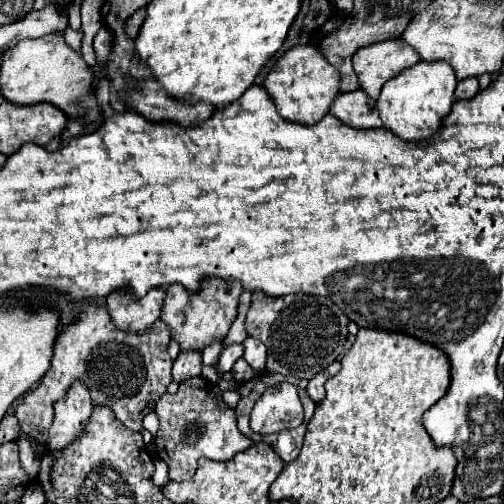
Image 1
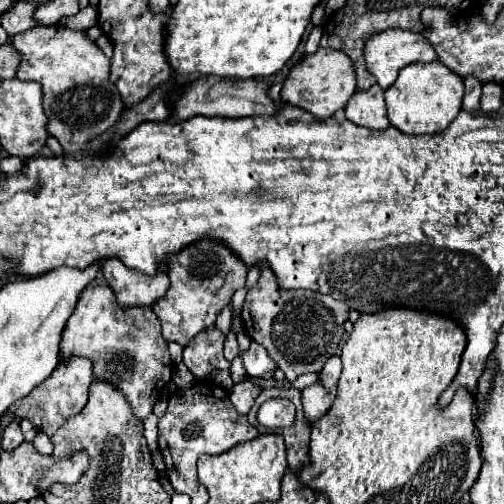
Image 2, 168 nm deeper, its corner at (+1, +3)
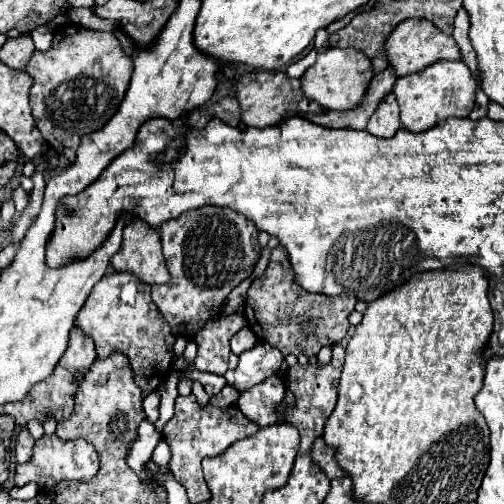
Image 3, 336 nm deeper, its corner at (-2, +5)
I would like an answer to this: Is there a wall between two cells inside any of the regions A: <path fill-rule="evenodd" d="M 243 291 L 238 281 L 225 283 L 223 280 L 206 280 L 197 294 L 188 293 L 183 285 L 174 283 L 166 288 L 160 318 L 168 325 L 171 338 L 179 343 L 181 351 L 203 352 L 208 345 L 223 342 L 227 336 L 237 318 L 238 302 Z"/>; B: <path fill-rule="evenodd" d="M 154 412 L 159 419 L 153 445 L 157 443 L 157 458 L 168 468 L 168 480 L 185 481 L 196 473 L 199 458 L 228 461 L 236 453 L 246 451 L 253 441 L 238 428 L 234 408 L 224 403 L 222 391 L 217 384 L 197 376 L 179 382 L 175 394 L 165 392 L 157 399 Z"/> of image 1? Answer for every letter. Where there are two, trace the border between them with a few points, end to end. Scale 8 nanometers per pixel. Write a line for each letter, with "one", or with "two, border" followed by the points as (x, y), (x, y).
A: one
B: one

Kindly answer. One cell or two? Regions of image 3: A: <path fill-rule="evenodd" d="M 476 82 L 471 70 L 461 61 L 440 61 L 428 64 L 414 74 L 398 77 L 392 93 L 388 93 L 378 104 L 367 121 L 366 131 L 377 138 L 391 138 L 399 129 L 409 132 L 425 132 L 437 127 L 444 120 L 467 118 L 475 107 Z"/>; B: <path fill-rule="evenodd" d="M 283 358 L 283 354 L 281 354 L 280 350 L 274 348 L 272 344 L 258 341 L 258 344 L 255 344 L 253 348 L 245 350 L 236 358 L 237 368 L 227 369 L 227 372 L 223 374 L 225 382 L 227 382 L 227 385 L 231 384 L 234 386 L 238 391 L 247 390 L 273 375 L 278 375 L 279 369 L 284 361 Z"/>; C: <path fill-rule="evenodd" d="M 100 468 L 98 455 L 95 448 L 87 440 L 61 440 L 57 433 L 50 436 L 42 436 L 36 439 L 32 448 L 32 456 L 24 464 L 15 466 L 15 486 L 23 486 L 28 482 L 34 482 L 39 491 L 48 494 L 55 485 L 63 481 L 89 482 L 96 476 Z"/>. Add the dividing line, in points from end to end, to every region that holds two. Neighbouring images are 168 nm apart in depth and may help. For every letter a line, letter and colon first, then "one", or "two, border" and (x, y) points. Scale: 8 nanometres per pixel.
A: two, border (393, 93), (399, 111), (402, 128)
B: one
C: one

